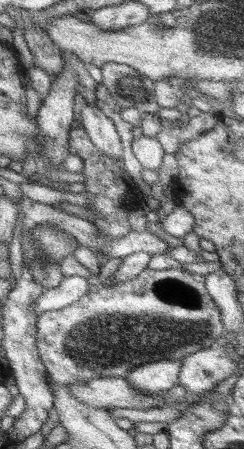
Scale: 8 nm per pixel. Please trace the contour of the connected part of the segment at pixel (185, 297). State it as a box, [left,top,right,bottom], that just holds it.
[35,269,223,387]

